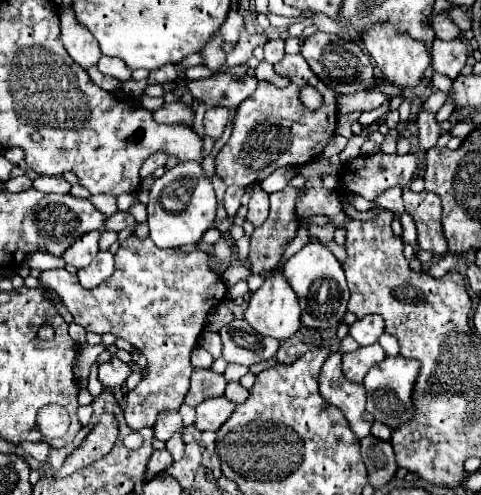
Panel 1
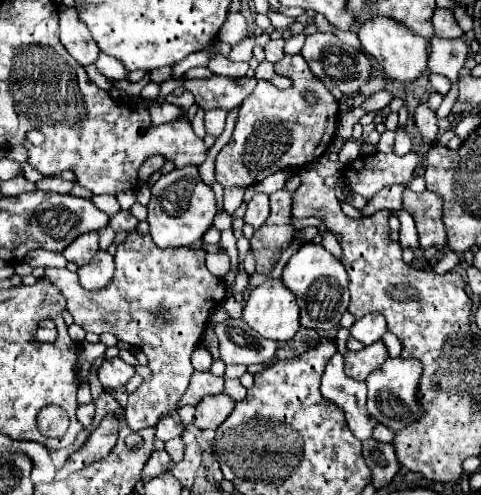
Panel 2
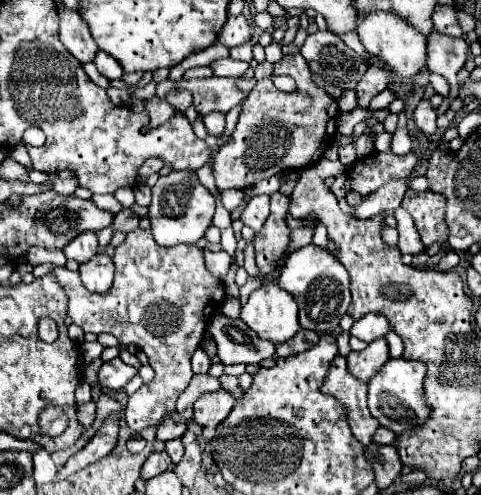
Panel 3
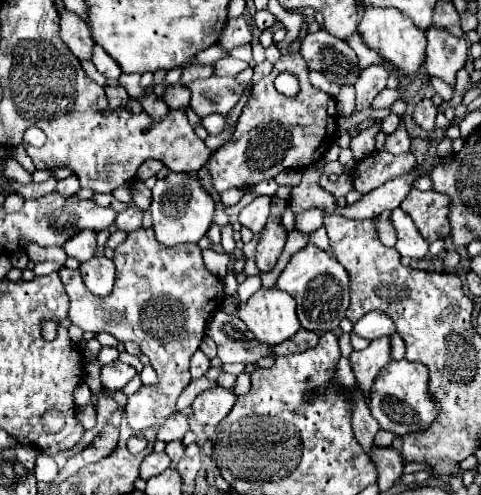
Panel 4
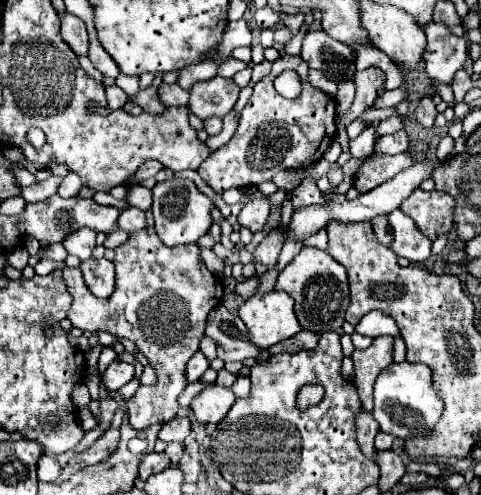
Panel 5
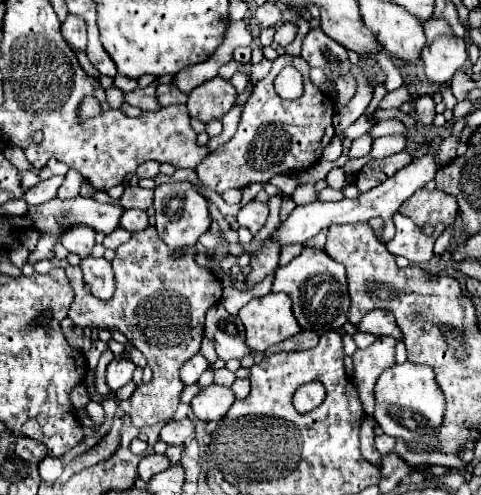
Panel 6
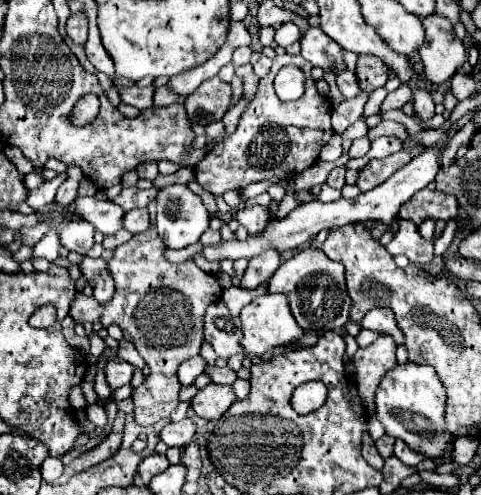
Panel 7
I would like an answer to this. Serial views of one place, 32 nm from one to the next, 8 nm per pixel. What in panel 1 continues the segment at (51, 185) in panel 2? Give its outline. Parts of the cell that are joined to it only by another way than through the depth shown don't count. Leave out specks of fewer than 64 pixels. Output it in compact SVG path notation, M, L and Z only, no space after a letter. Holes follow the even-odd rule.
M38 176L32 180L32 186L40 192L56 192L56 194L68 194L70 182L66 182L62 176Z

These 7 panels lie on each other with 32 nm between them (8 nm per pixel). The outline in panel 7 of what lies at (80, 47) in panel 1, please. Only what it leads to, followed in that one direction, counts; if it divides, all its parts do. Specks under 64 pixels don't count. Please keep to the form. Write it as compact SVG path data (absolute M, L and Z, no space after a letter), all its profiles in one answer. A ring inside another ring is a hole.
M72 14L66 22L66 36L74 44L84 46L86 44L86 34L88 34L88 20L84 20L84 16L80 16L80 14Z

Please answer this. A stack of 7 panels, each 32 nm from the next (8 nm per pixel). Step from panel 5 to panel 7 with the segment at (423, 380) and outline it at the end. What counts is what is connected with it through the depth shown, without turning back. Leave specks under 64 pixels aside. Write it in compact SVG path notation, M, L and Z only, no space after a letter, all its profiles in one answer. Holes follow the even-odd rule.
M414 362L398 364L388 370L376 390L376 418L388 436L402 438L412 450L426 456L442 456L448 436L444 436L444 388L432 366Z

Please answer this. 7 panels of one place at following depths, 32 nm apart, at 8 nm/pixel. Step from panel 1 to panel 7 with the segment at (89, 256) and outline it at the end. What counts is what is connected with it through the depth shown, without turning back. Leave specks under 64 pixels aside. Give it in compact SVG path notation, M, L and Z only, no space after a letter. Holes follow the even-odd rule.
M62 224L58 236L64 248L82 256L86 256L94 246L94 228L90 224Z

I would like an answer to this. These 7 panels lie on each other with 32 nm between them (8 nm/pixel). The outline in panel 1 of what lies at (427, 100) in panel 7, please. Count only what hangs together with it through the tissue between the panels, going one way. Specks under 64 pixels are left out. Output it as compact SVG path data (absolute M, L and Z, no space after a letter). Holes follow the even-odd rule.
M420 112L420 120L416 124L420 130L420 150L428 152L432 146L436 146L436 140L440 138L442 130L434 116L428 116L428 112Z

